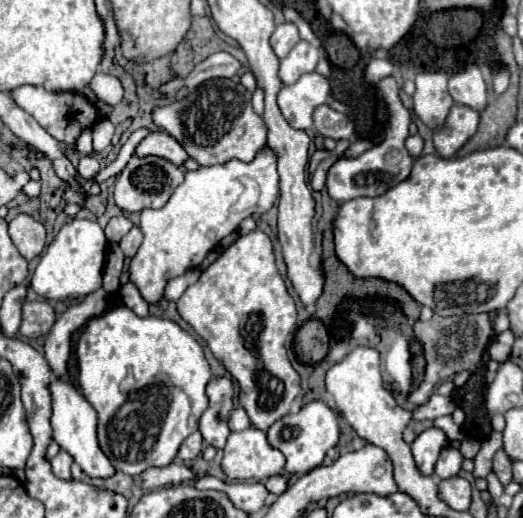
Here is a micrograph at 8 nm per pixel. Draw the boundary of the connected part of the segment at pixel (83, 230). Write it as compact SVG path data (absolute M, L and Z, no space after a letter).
M75 217L55 235L55 241L43 253L33 273L31 287L37 295L51 301L67 301L75 297L85 297L101 287L105 253L107 253L107 239L99 223Z

